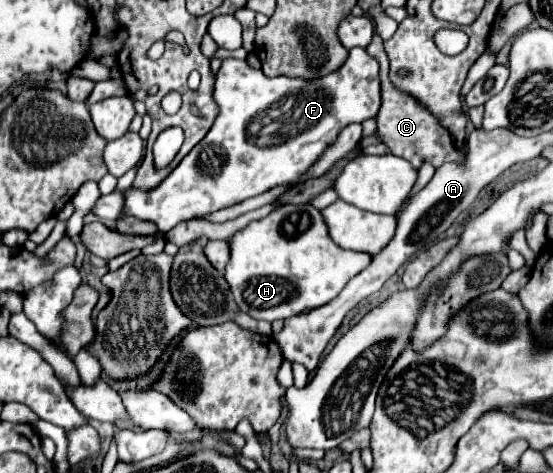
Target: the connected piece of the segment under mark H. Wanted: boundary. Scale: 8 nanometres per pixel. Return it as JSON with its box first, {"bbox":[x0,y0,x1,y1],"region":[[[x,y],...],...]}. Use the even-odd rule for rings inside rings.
{"bbox":[225,204,369,322],"region":[[[287,204],[233,234],[225,280],[243,312],[273,322],[331,302],[369,262],[369,254],[345,250],[329,238],[325,220],[315,206]]]}

